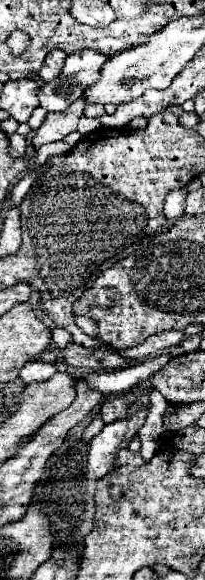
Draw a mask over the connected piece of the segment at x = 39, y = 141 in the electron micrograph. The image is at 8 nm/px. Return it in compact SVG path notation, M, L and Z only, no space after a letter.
M76 99L66 111L48 113L46 121L42 123L42 127L34 133L32 145L38 149L44 143L60 141L68 133L76 131L80 117L84 117L84 109L86 109L86 99Z

